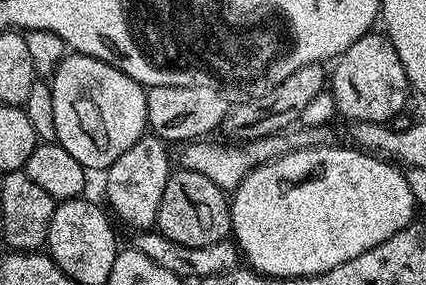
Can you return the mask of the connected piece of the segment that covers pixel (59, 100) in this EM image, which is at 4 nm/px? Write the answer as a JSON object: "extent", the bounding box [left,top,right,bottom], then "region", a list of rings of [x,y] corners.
{"extent":[49,53,148,171],"region":[[[68,53],[63,63],[55,69],[49,78],[51,91],[53,92],[53,121],[57,124],[55,137],[60,146],[73,156],[88,171],[106,171],[121,156],[121,152],[129,152],[133,144],[137,144],[139,138],[144,137],[148,129],[147,109],[145,108],[145,87],[139,82],[134,82],[125,72],[105,64],[88,54]]]}

